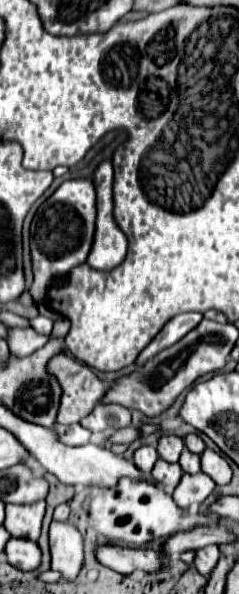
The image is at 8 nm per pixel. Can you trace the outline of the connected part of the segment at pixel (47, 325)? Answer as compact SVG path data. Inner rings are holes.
M35 316L35 318L31 318L31 328L35 328L39 334L51 334L51 330L53 330L53 320L49 320L49 318L45 318L45 316Z

